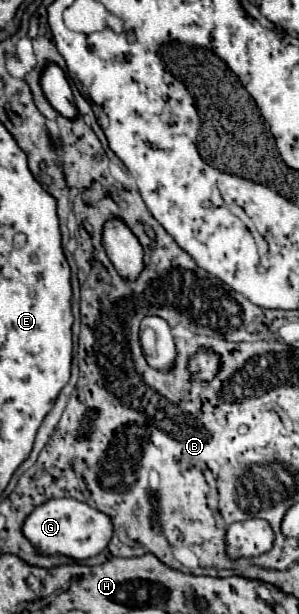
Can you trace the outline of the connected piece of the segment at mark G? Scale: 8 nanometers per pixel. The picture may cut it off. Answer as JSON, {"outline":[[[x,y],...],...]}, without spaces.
{"outline":[[[53,498],[37,506],[23,522],[23,536],[43,556],[67,556],[73,560],[87,560],[97,556],[111,540],[113,526],[109,516],[73,498]]]}

